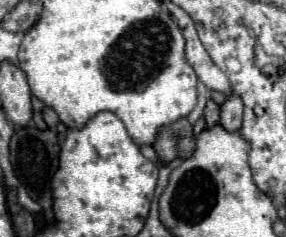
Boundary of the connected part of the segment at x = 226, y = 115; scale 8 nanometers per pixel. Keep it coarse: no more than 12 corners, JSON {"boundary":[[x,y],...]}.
{"boundary":[[230,96],[222,104],[220,126],[238,132],[242,126],[242,100]]}

